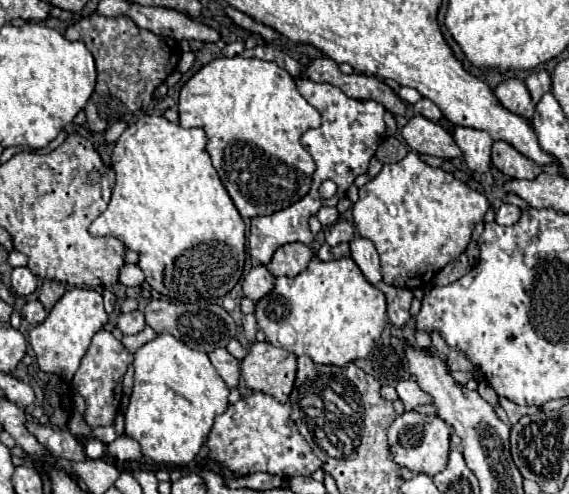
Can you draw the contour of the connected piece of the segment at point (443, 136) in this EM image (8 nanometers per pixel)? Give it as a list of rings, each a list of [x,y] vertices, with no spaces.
[[[421,115],[413,117],[403,127],[403,139],[417,153],[435,155],[441,159],[461,157],[461,149],[453,141],[451,133],[447,133],[439,123],[433,123]]]

